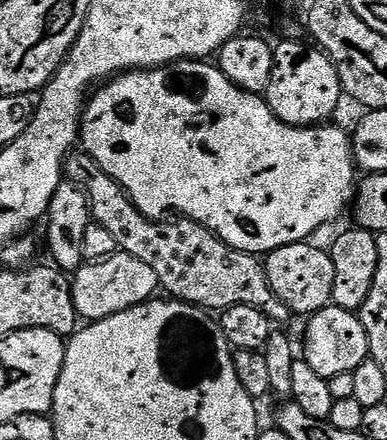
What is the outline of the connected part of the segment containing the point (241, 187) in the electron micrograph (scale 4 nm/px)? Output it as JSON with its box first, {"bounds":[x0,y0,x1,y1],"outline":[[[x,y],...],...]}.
{"bounds":[79,59,357,255],"outline":[[[203,59],[174,61],[171,65],[160,65],[157,69],[132,69],[100,84],[83,106],[83,120],[79,122],[79,141],[81,149],[83,145],[84,151],[99,164],[99,169],[103,172],[100,174],[118,183],[127,198],[135,204],[137,211],[141,211],[141,215],[163,219],[175,214],[180,218],[196,221],[199,225],[204,225],[210,233],[215,233],[222,241],[229,243],[229,247],[256,255],[266,255],[277,247],[285,247],[298,241],[306,242],[310,233],[317,232],[322,225],[327,225],[342,215],[343,208],[352,204],[357,188],[357,166],[353,141],[348,130],[346,133],[345,130],[338,129],[335,123],[306,127],[287,125],[284,121],[279,121],[277,115],[273,115],[273,111],[260,94],[238,89],[219,69],[218,64],[208,63]]]}

